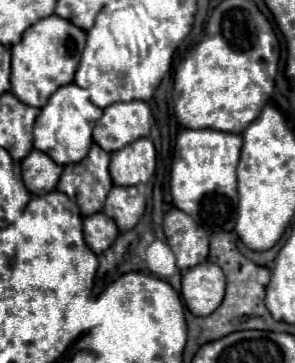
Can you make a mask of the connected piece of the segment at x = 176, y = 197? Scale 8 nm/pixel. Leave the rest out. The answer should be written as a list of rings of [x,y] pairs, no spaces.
[[[212,128],[183,129],[174,146],[174,162],[170,170],[172,203],[190,214],[206,232],[232,232],[236,222],[238,192],[236,166],[242,150],[242,136],[218,132]]]

